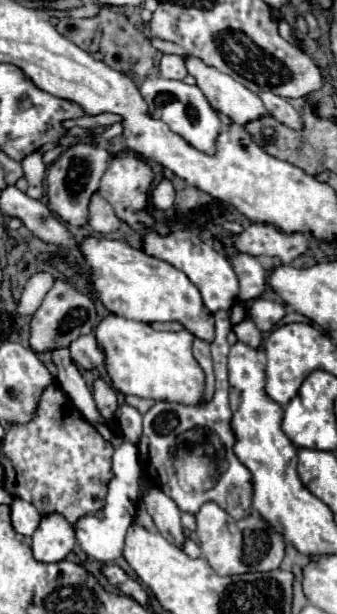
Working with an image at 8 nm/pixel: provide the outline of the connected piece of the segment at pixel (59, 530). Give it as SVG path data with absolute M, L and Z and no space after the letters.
M60 513L44 515L36 533L32 535L34 557L44 563L56 563L66 559L74 545L74 527L68 525L68 521Z

